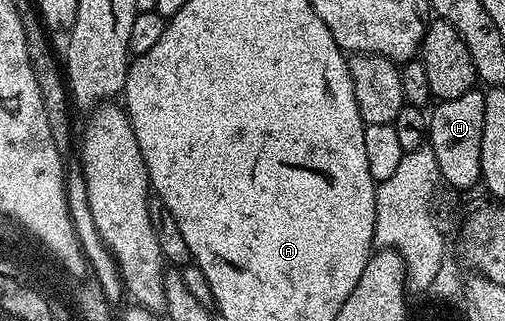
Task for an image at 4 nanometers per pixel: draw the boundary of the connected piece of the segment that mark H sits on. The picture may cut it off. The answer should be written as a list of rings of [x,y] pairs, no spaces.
[[[474,88],[455,96],[455,100],[438,101],[429,114],[429,137],[427,145],[435,152],[442,179],[454,191],[477,186],[481,180],[479,148],[483,144],[483,100],[485,90]]]

